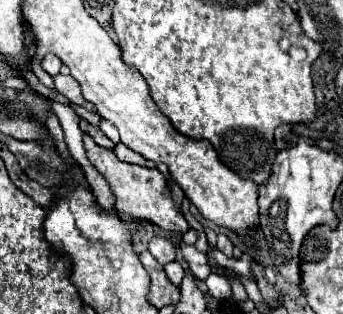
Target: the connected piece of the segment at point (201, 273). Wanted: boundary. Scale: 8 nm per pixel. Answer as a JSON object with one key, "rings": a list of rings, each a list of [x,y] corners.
{"rings":[[[180,242],[180,250],[184,254],[184,260],[190,266],[190,272],[198,278],[198,280],[206,280],[206,276],[210,274],[210,264],[206,254],[198,252],[194,246],[186,246],[184,242]]]}

